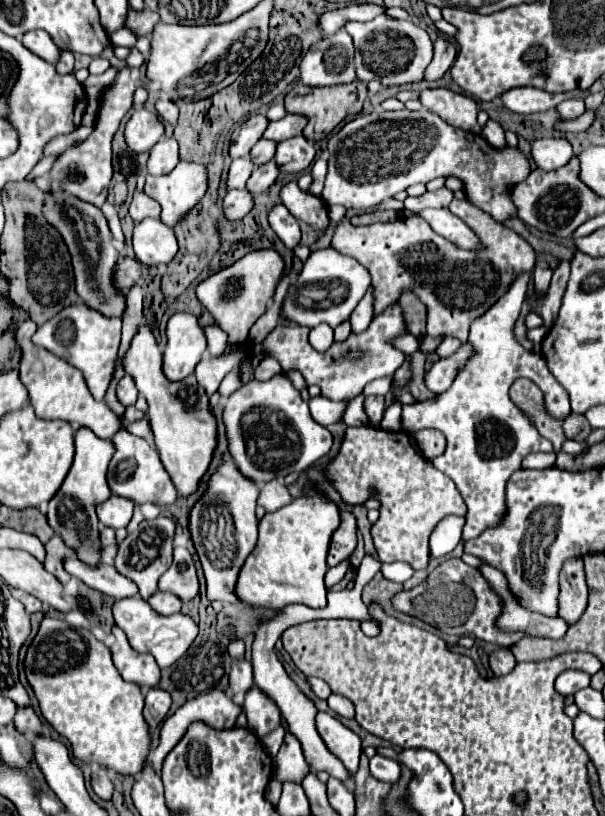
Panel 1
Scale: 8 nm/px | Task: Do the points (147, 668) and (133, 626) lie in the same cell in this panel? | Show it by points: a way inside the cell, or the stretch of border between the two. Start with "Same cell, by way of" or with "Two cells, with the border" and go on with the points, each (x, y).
Two cells, with the border (115, 625), (124, 630), (132, 648), (144, 654), (151, 654), (161, 669)

